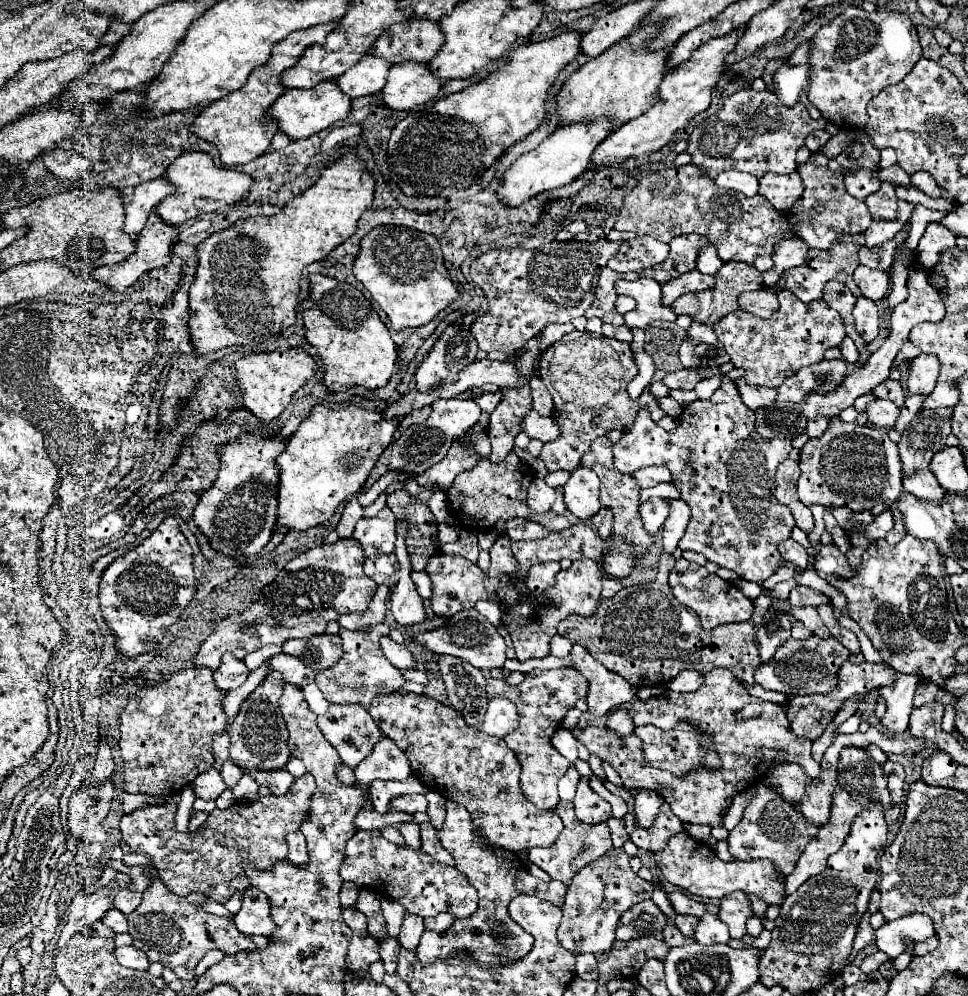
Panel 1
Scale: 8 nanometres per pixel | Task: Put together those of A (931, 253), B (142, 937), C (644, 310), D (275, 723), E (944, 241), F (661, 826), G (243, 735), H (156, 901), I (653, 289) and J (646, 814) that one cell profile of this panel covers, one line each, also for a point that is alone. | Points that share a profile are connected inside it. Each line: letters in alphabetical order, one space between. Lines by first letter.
A E
B H
C I
D G
F
J

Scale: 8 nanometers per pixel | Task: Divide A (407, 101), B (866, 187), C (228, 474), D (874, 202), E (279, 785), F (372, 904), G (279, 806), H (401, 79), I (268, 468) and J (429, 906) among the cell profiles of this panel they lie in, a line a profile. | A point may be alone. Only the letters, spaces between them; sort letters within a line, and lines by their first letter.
A H
B
C I
D
E
F
G
J

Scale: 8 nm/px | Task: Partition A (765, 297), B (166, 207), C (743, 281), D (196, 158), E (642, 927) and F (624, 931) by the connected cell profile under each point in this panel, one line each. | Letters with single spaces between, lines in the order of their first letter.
A
B D
C
E F

